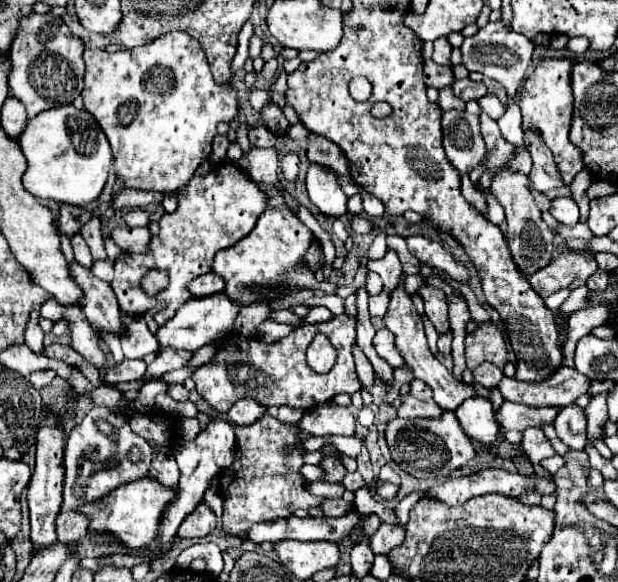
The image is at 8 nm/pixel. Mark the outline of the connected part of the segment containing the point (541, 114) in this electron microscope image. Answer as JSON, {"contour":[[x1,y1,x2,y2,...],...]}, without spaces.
{"contour":[[566,58,542,60,532,72,532,76,526,80,522,88,522,96,520,96,520,110,524,118,522,124,538,126,538,130,544,136,546,146,554,152,560,173,565,175,562,177,565,185,570,185,578,172,584,168,580,150,568,140,568,130,570,130,570,120,572,120,572,102,574,102,572,88,570,88,570,68,572,68,572,62]]}

